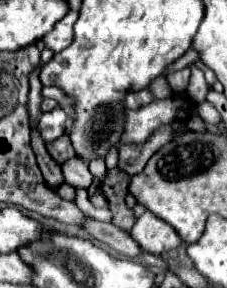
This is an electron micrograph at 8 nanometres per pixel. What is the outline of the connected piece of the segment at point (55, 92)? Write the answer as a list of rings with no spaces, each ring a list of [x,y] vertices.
[[[44,86],[42,89],[42,97],[55,99],[59,106],[61,106],[61,108],[68,114],[72,111],[74,99],[67,96],[60,88],[56,86]]]

